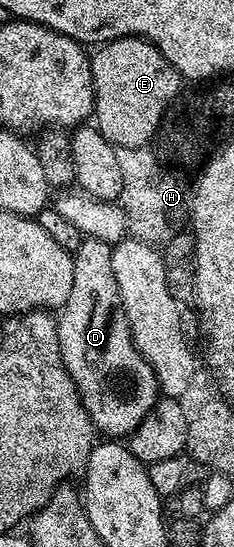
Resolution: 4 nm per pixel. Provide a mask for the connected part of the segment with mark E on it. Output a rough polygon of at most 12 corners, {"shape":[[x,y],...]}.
{"shape":[[149,40],[92,52],[95,126],[132,149],[183,76]]}

